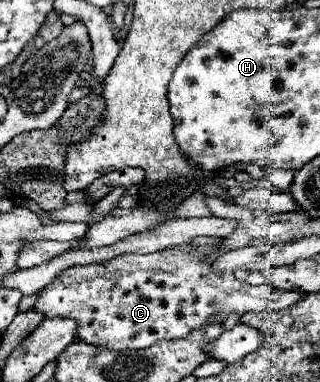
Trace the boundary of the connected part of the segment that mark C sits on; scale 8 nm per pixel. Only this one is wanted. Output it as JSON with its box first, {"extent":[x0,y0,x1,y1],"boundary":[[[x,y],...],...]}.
{"extent":[35,250,301,348],"boundary":[[[161,250],[153,254],[125,254],[111,262],[103,264],[87,264],[65,270],[57,280],[43,288],[39,300],[35,302],[35,310],[45,316],[69,316],[79,322],[77,338],[87,344],[103,346],[103,348],[147,348],[161,340],[187,336],[193,328],[203,326],[211,316],[217,316],[223,322],[231,312],[261,312],[261,310],[283,310],[301,300],[299,292],[277,290],[271,284],[251,286],[247,282],[239,282],[233,276],[213,276],[211,266],[205,260],[197,260],[191,252],[183,250]]]}

